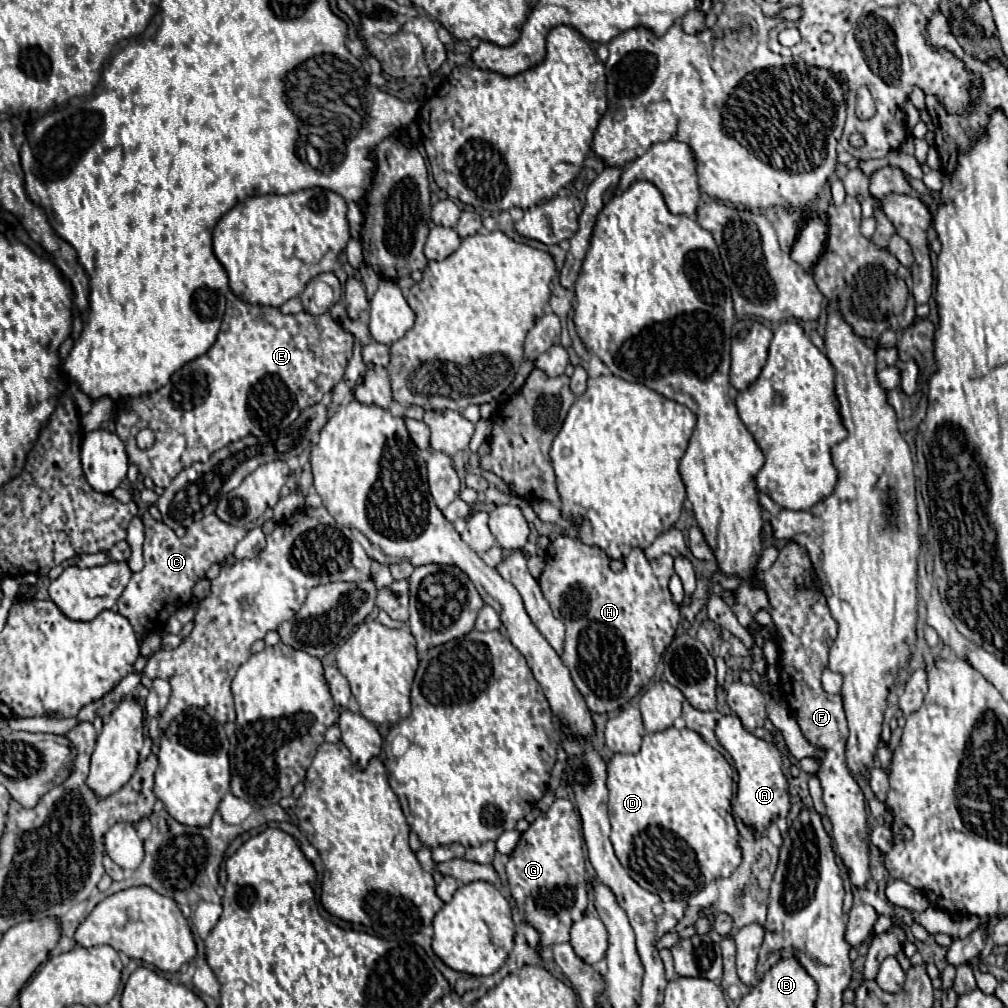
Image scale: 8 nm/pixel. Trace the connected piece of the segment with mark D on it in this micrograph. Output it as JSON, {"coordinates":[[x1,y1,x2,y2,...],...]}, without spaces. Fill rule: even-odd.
{"coordinates":[[668,727,666,731,658,731,654,735,644,735,642,739,642,749,636,755,622,755,616,753,610,761,608,761,608,791,610,791,610,799,608,799,608,815,610,815,610,823,612,823,612,833,610,833,610,841,614,845,614,853,620,861,620,865,628,871,628,875,646,891,656,893,662,899,662,891,672,893,672,899,682,901,688,899,692,893,700,891,700,887,704,887,708,881,718,879,718,877,728,877,738,865,740,865,740,849,738,849,738,831,736,831,736,823,732,817,732,807,730,807,730,799,732,799,732,767,730,763,724,759,724,755,716,749,712,749,708,743,704,743,704,739,700,739,700,735,696,735,696,731,692,729,676,729,676,727]]}

